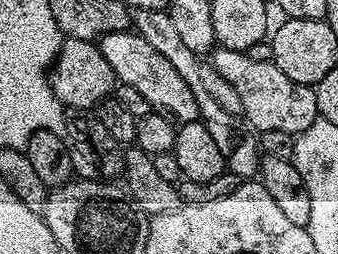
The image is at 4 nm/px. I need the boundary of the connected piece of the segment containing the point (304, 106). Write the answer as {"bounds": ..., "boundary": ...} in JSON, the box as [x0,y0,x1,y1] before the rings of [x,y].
{"bounds":[210,48,318,135],"boundary":[[[217,48],[211,54],[210,60],[211,68],[216,69],[218,75],[222,75],[222,79],[226,79],[226,83],[234,87],[234,91],[238,91],[244,108],[243,120],[248,120],[256,131],[286,131],[298,135],[306,131],[310,123],[318,120],[315,88],[286,79],[286,75],[282,75],[282,71],[273,61],[250,59],[247,51],[239,53],[222,48]]]}

